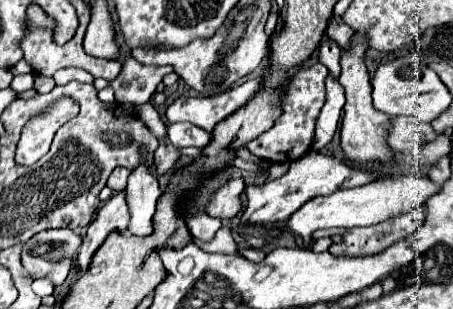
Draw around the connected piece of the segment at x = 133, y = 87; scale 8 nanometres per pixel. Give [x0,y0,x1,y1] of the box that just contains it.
[96,56,174,106]

